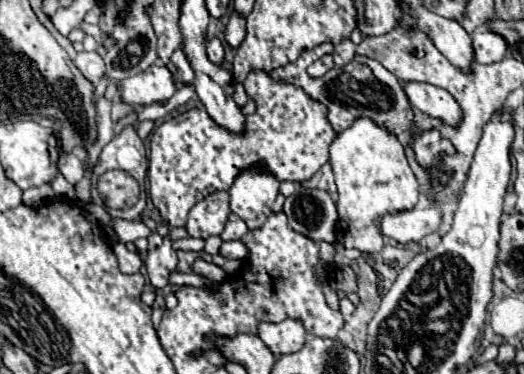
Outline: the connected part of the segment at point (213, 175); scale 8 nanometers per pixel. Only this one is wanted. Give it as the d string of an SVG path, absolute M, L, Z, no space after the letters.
M254 70L244 80L246 94L256 100L256 114L246 116L246 134L232 134L220 126L208 116L204 108L192 108L184 114L178 114L172 120L166 120L152 132L150 140L150 154L148 167L149 195L152 204L160 212L160 216L170 226L186 226L186 218L190 208L204 200L208 194L216 190L228 190L234 182L234 178L240 174L240 170L256 164L258 160L264 160L268 170L280 180L290 182L304 182L312 178L322 164L328 162L328 148L332 140L336 138L336 132L332 130L326 108L312 100L304 90L292 86L292 84L278 84L270 80L270 76L262 70Z

